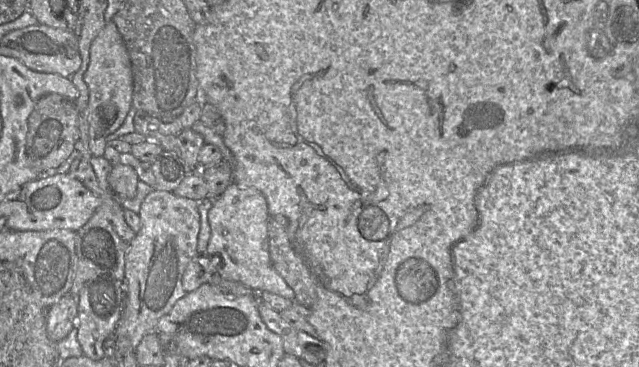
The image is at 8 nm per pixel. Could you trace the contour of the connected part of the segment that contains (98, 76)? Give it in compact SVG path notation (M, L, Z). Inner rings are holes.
M112 21L105 25L92 42L90 63L84 81L89 88L89 149L92 156L102 157L108 145L107 137L123 124L132 107L133 96L131 60L123 37Z

